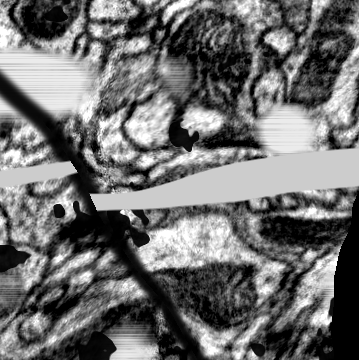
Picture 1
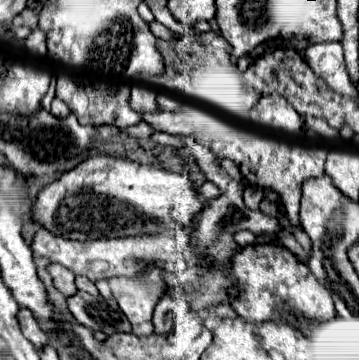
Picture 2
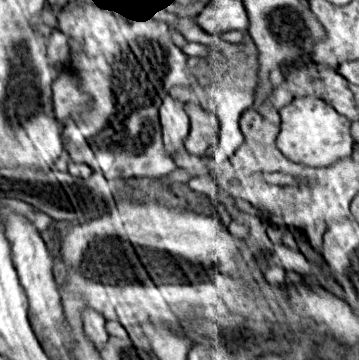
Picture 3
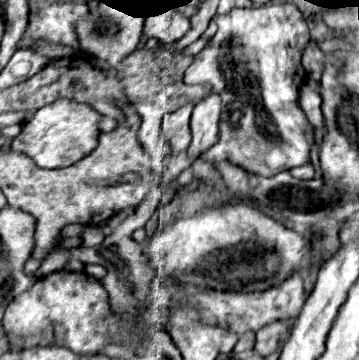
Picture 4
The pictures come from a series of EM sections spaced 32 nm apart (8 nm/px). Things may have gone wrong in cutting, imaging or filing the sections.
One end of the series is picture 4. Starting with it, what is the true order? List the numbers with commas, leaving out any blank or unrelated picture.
4, 2, 3, 1

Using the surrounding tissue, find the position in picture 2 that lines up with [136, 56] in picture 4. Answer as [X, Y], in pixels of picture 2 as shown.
[218, 40]

